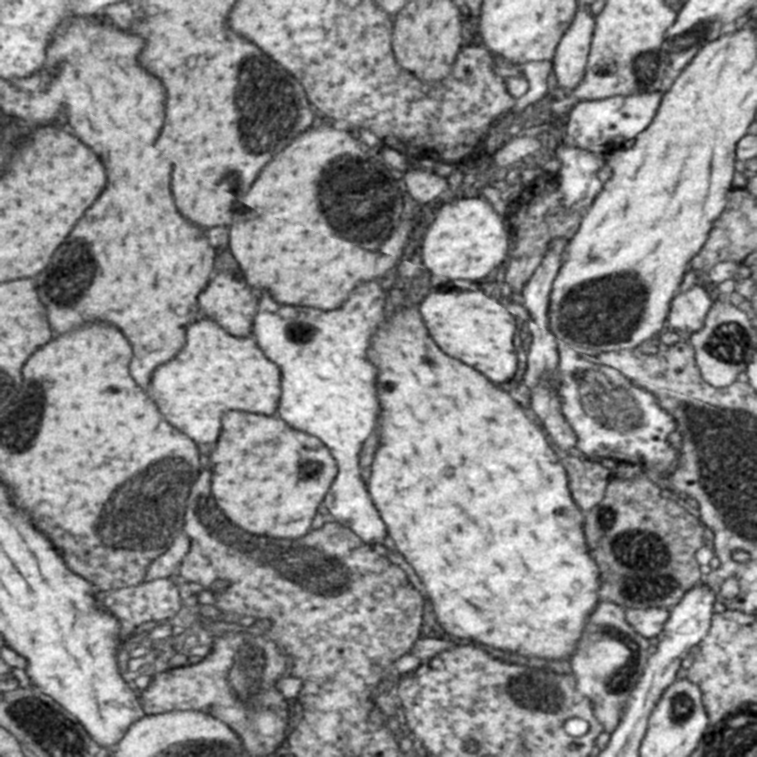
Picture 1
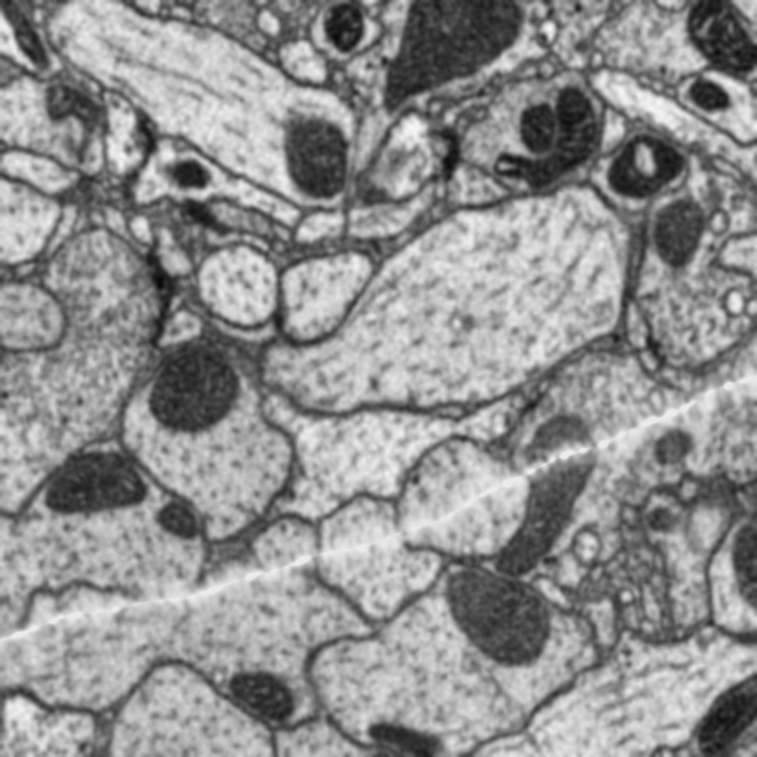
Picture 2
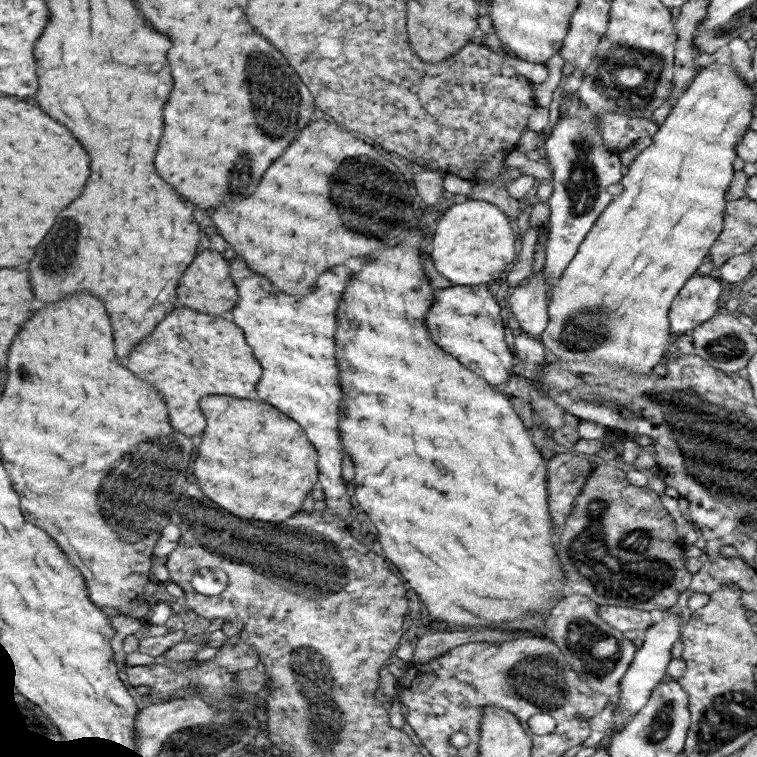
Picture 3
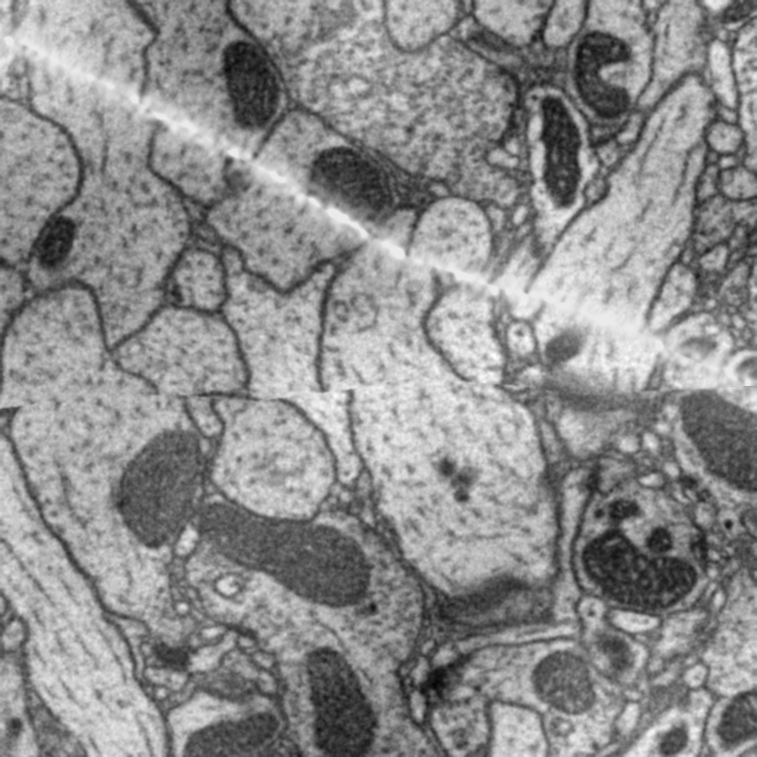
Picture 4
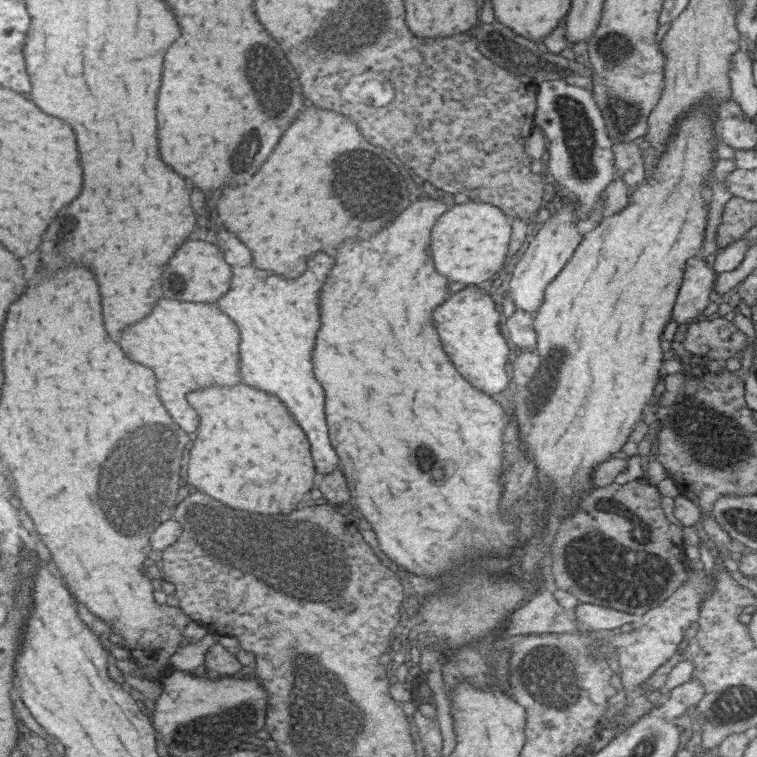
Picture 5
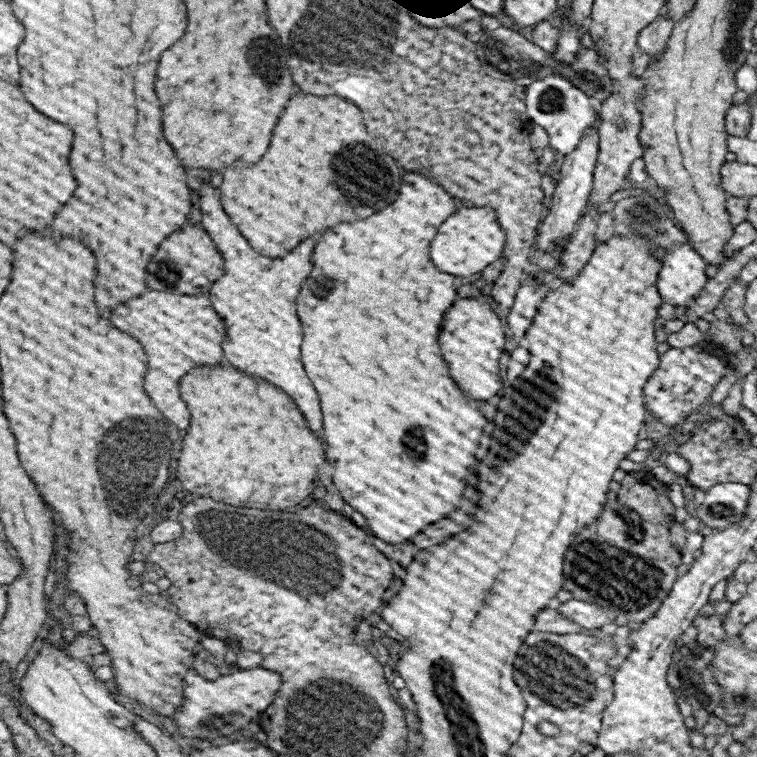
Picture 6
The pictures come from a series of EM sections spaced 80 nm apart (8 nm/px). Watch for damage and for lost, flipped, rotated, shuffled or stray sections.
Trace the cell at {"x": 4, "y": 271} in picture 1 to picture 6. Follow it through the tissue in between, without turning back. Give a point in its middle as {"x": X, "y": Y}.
{"x": 2, "y": 161}

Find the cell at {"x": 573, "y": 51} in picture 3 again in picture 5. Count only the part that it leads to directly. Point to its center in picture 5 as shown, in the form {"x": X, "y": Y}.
{"x": 582, "y": 18}

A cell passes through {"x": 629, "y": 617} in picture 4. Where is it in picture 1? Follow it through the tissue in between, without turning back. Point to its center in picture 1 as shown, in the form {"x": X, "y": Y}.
{"x": 650, "y": 622}

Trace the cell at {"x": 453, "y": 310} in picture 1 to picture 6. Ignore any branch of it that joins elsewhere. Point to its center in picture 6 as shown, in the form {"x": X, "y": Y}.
{"x": 471, "y": 340}

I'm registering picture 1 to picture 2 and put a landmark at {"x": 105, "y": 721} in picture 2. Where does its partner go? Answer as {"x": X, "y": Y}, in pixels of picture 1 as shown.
{"x": 43, "y": 106}

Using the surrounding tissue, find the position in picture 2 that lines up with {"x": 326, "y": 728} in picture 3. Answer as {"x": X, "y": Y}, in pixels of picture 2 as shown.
{"x": 734, "y": 431}

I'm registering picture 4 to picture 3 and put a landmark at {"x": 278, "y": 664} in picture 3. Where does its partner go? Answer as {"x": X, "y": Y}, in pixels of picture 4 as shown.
{"x": 298, "y": 667}

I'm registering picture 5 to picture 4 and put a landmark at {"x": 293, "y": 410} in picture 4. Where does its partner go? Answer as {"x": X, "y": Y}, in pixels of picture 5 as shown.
{"x": 273, "y": 407}

